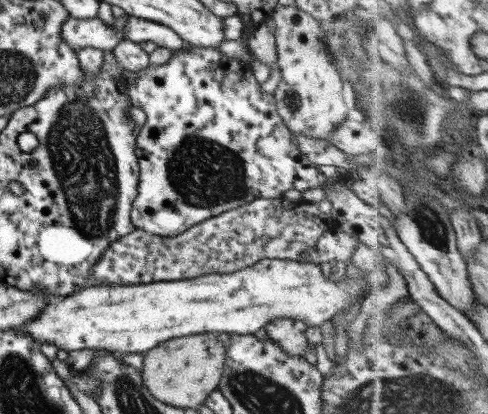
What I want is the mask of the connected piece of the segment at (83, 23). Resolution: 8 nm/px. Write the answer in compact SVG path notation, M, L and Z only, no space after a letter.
M69 16L61 28L61 37L69 43L73 51L81 47L94 47L111 51L125 39L125 31L117 30L114 25L107 25L98 17L95 19L75 19Z

